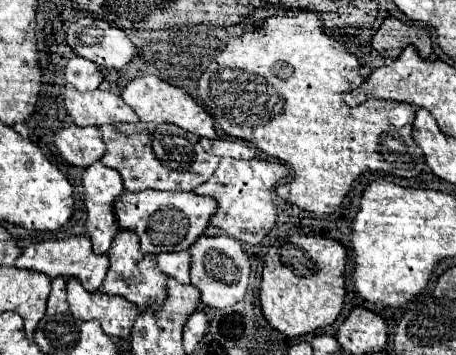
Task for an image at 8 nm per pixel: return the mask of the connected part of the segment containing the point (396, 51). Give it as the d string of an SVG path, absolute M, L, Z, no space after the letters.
M388 16L378 32L372 38L374 50L382 58L396 60L406 46L414 46L422 58L428 58L432 54L432 42L424 28L418 26L406 26L398 18Z

